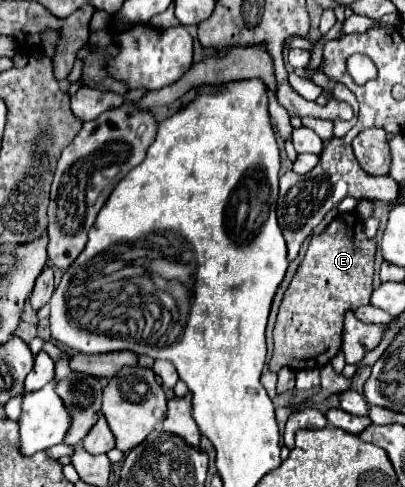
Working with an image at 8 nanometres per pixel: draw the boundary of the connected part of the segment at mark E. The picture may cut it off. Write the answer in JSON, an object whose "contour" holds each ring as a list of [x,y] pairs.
{"contour":[[[358,211],[338,215],[324,233],[310,239],[304,261],[290,281],[278,311],[274,353],[268,365],[272,373],[278,373],[282,367],[294,371],[322,369],[332,361],[342,345],[344,313],[370,303],[374,253],[376,239],[364,235],[364,219]]]}

